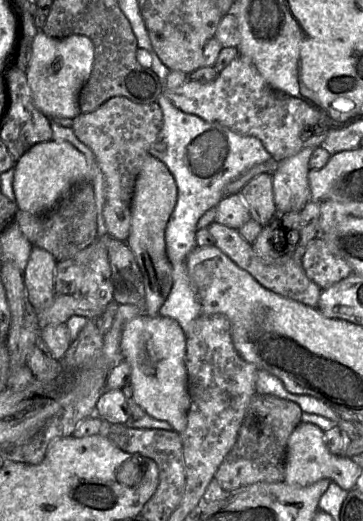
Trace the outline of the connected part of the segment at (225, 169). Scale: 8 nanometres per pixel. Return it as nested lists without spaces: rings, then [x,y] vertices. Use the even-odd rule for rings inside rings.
[[[164,93],[160,94],[157,102],[163,113],[163,126],[149,153],[167,166],[178,189],[177,203],[165,230],[172,289],[161,306],[159,315],[176,320],[186,335],[189,324],[202,314],[201,304],[187,269],[187,257],[197,247],[197,223],[207,210],[217,207],[225,197],[224,190],[230,182],[252,167],[269,161],[271,155],[259,139],[182,112]]]

